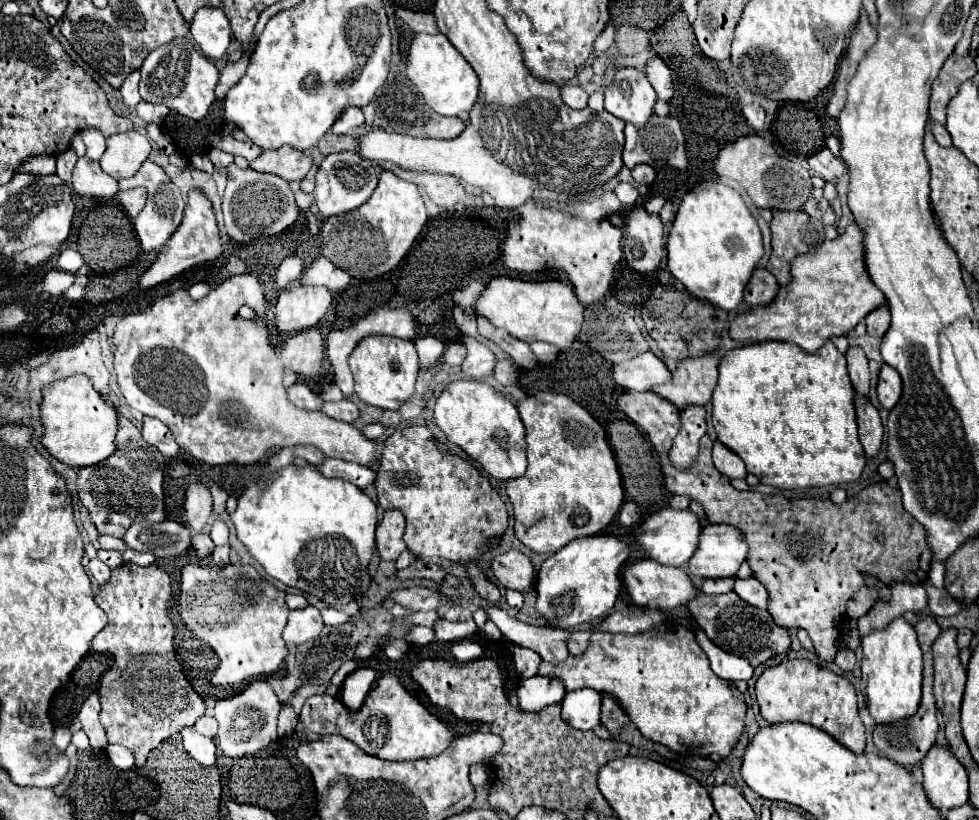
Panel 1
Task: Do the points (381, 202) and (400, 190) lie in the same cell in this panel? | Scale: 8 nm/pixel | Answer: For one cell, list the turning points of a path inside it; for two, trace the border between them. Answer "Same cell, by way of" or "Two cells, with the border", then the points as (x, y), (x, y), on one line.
Same cell, by way of (397, 201)

